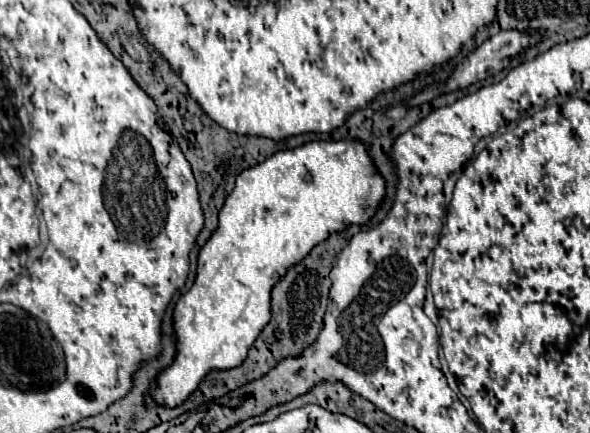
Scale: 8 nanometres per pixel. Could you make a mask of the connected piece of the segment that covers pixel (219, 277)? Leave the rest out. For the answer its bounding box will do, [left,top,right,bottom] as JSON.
[147,140,385,406]

